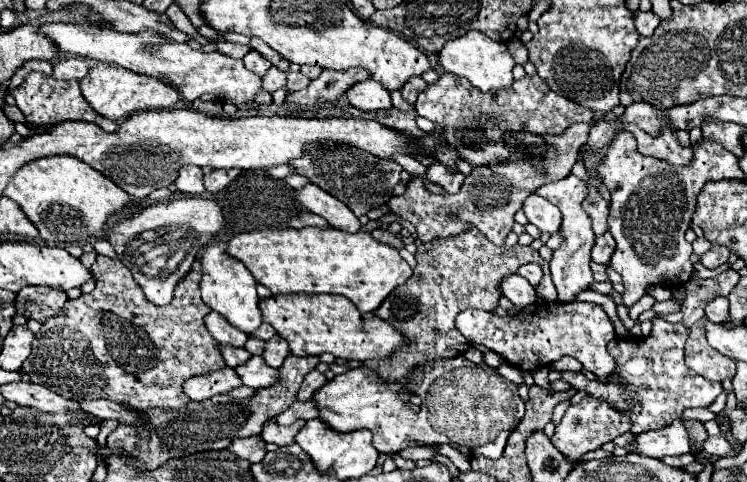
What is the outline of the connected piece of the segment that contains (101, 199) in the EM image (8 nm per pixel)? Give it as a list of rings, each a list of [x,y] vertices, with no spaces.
[[[68,154],[44,156],[24,164],[10,178],[4,196],[18,202],[38,228],[42,240],[56,248],[66,248],[70,244],[82,246],[84,240],[92,240],[104,230],[106,220],[124,210],[130,202],[130,196],[112,180]]]

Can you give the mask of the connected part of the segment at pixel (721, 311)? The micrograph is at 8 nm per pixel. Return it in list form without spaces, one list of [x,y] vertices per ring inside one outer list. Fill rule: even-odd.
[[[714,298],[712,302],[706,304],[706,318],[712,322],[728,322],[730,312],[728,312],[728,298]]]

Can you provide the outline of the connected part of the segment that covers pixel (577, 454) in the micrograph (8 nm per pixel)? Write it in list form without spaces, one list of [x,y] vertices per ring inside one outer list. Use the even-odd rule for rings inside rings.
[[[584,396],[580,402],[572,404],[566,410],[562,422],[556,426],[552,444],[566,456],[568,462],[572,462],[572,466],[576,466],[576,462],[580,462],[586,452],[592,452],[592,450],[600,448],[602,444],[614,440],[616,436],[626,434],[630,428],[632,428],[632,420],[628,418],[628,414],[612,408],[604,400],[598,400],[594,396]]]

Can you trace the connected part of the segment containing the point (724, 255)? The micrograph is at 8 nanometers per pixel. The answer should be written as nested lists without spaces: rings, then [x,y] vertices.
[[[712,246],[712,248],[702,256],[700,262],[702,262],[706,268],[718,268],[718,266],[726,264],[728,258],[730,258],[728,248],[724,248],[724,246]]]

